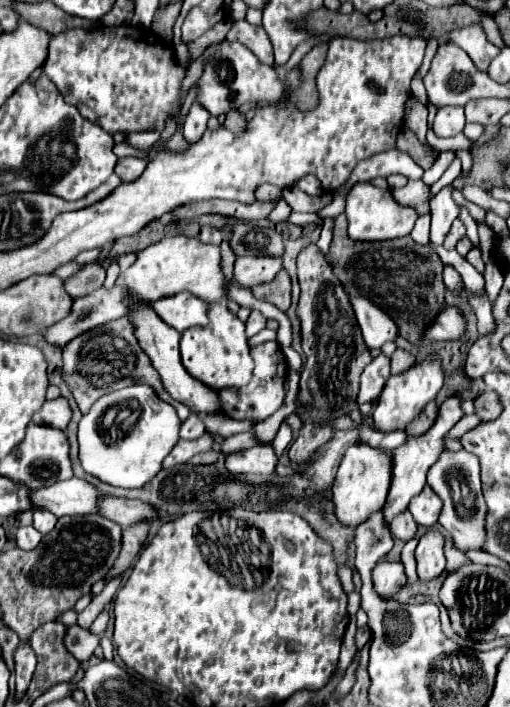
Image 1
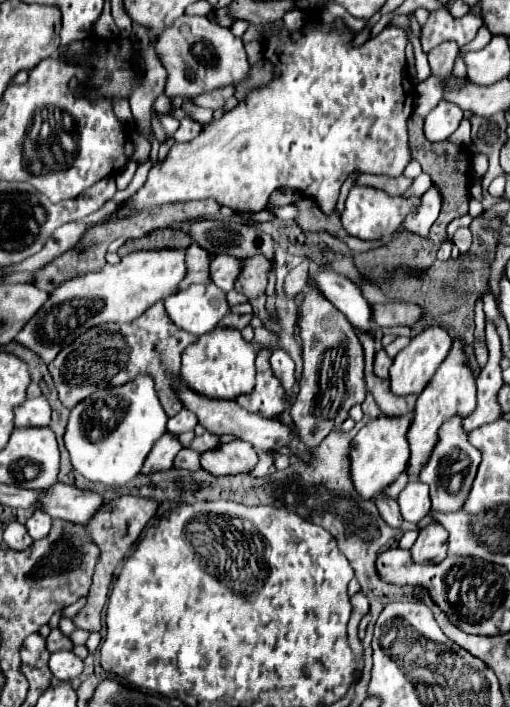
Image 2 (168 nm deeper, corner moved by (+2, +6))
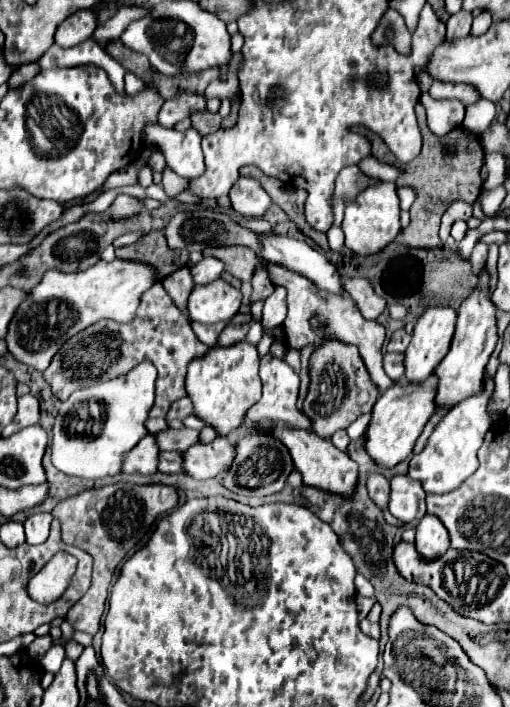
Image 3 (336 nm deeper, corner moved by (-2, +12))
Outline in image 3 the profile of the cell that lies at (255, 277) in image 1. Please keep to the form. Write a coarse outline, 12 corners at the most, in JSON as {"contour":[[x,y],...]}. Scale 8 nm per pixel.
{"contour":[[204,258],[192,266],[194,284],[222,276],[222,262]]}

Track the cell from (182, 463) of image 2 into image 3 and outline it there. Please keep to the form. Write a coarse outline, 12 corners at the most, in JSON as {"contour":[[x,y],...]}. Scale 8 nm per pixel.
{"contour":[[160,454],[160,472],[182,472],[184,454]]}

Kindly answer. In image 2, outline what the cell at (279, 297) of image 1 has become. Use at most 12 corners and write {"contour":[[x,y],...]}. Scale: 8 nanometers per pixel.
{"contour":[[242,260],[234,290],[246,298],[262,296],[268,284],[270,260]]}

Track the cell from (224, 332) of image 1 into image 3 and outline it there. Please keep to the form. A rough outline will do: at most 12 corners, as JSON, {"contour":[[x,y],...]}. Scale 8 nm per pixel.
{"contour":[[254,344],[190,360],[194,414],[220,436],[260,400]]}

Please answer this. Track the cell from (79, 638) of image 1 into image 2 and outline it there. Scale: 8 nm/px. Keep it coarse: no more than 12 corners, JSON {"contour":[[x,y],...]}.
{"contour":[[54,628],[46,646],[48,652],[72,650],[74,644]]}

